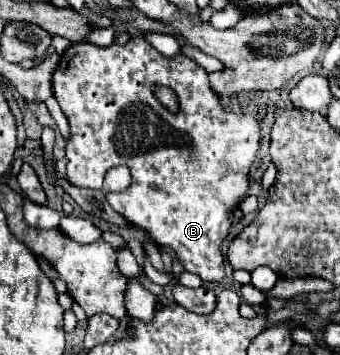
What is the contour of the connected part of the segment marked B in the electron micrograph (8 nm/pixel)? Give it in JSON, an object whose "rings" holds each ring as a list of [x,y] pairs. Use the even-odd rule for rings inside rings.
{"rings":[[[131,37],[125,45],[111,43],[109,47],[73,43],[61,55],[51,83],[53,95],[69,121],[71,133],[65,141],[65,153],[69,159],[67,181],[81,189],[101,189],[103,177],[111,167],[127,165],[133,181],[125,191],[109,193],[109,205],[129,223],[147,231],[155,243],[175,249],[185,271],[199,275],[203,283],[219,283],[225,277],[221,241],[231,227],[229,209],[247,193],[247,173],[257,157],[259,123],[251,115],[225,111],[209,85],[207,71],[195,61],[185,55],[165,59],[141,37]],[[153,85],[167,85],[179,95],[179,113],[171,115],[153,97]]]}

